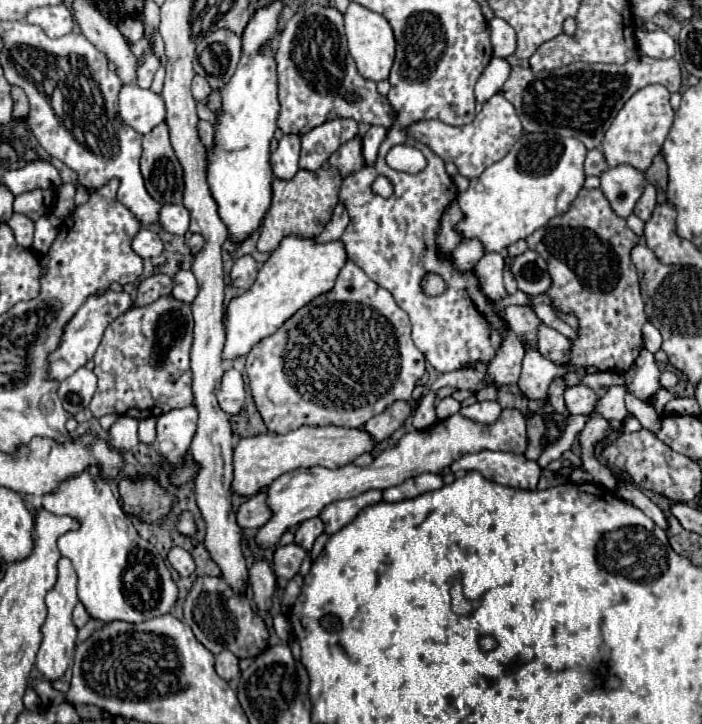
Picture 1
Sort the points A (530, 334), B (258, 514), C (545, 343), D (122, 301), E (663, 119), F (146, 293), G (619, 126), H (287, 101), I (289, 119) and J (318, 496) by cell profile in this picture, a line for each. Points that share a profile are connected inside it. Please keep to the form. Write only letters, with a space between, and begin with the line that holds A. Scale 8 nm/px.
A
B
C
D
E G
F
H I
J

